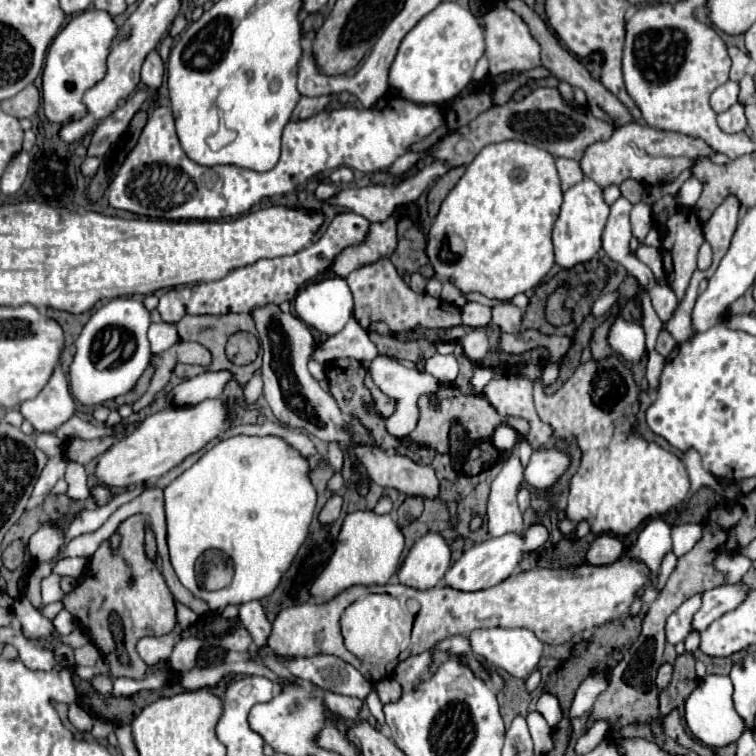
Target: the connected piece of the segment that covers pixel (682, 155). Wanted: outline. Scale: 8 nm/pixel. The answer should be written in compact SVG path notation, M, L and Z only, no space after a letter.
M639 122L625 124L613 132L605 142L595 142L585 148L579 164L583 174L597 182L601 188L621 184L627 178L641 182L643 186L655 186L661 178L675 180L683 170L693 166L697 156L711 156L713 150L703 140L693 140L677 132L663 132Z

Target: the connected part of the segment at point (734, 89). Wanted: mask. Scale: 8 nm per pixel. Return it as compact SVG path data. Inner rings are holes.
M725 82L713 90L709 104L717 114L725 112L727 108L731 108L737 102L737 94L739 94L739 84L737 82Z

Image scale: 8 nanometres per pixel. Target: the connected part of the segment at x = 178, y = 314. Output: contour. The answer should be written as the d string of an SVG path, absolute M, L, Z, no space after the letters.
M343 212L337 214L335 220L329 224L327 232L313 242L311 246L303 248L301 252L293 256L283 256L283 258L273 258L273 260L259 260L253 266L237 268L231 274L227 274L221 280L215 282L205 282L205 284L195 284L187 288L173 288L167 290L159 298L159 314L165 322L179 322L185 314L229 314L229 312L251 312L255 306L265 306L265 304L281 304L285 300L293 300L299 288L317 278L331 266L335 254L339 254L343 248L351 244L363 242L365 234L369 230L369 220L355 212Z

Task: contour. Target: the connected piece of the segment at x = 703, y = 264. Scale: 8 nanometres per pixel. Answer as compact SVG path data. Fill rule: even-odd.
M703 242L698 253L697 268L706 270L712 264L712 248L708 242Z

